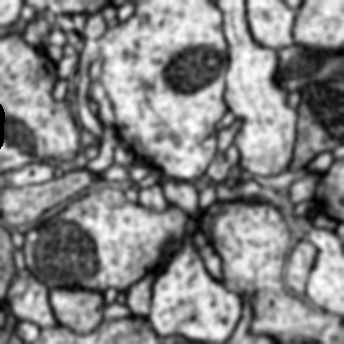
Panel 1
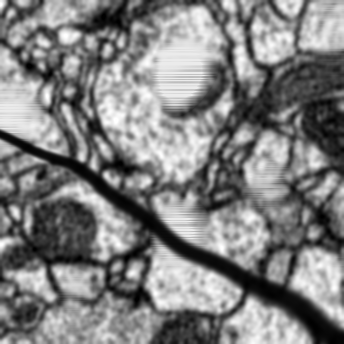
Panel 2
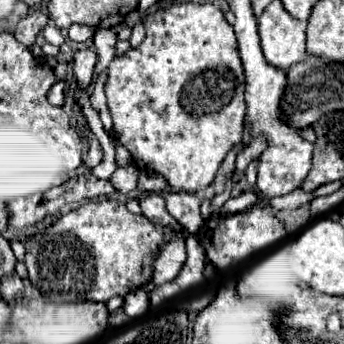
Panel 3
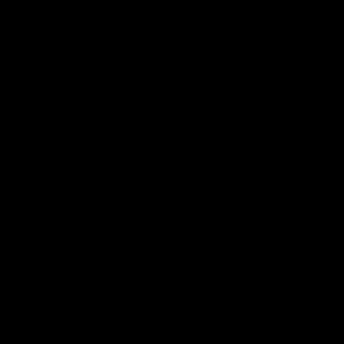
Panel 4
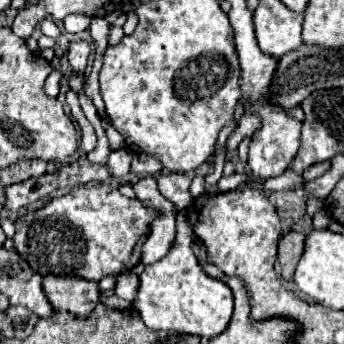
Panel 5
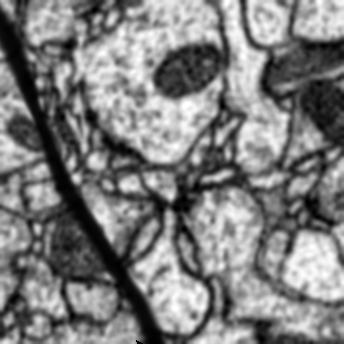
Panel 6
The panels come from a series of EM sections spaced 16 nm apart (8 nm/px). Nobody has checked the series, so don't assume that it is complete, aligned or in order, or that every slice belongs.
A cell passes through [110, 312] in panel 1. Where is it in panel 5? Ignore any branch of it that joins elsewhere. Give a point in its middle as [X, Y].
[114, 302]

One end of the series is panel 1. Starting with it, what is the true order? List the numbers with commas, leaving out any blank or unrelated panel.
1, 6, 3, 5, 2

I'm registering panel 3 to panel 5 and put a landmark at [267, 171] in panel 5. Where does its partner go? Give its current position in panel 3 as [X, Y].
[276, 189]

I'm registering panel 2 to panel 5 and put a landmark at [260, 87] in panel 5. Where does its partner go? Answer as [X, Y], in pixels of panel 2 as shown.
[253, 99]

